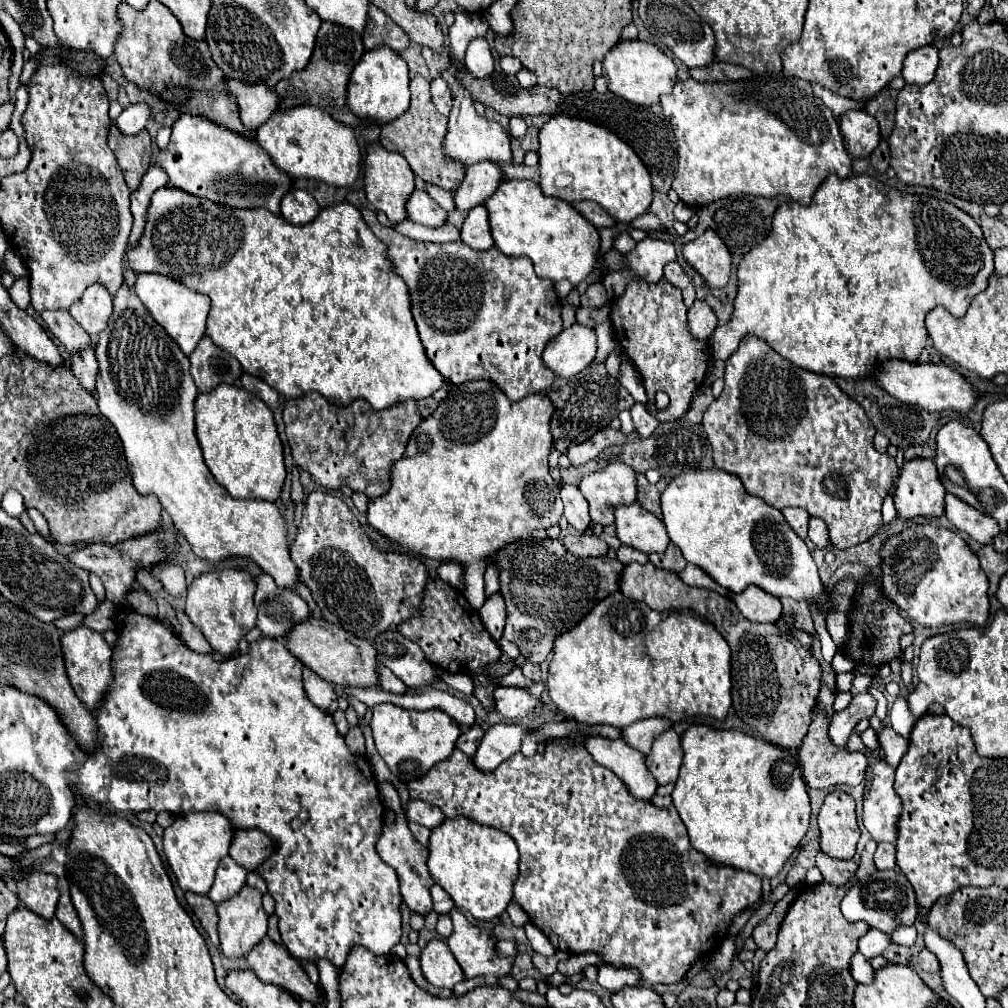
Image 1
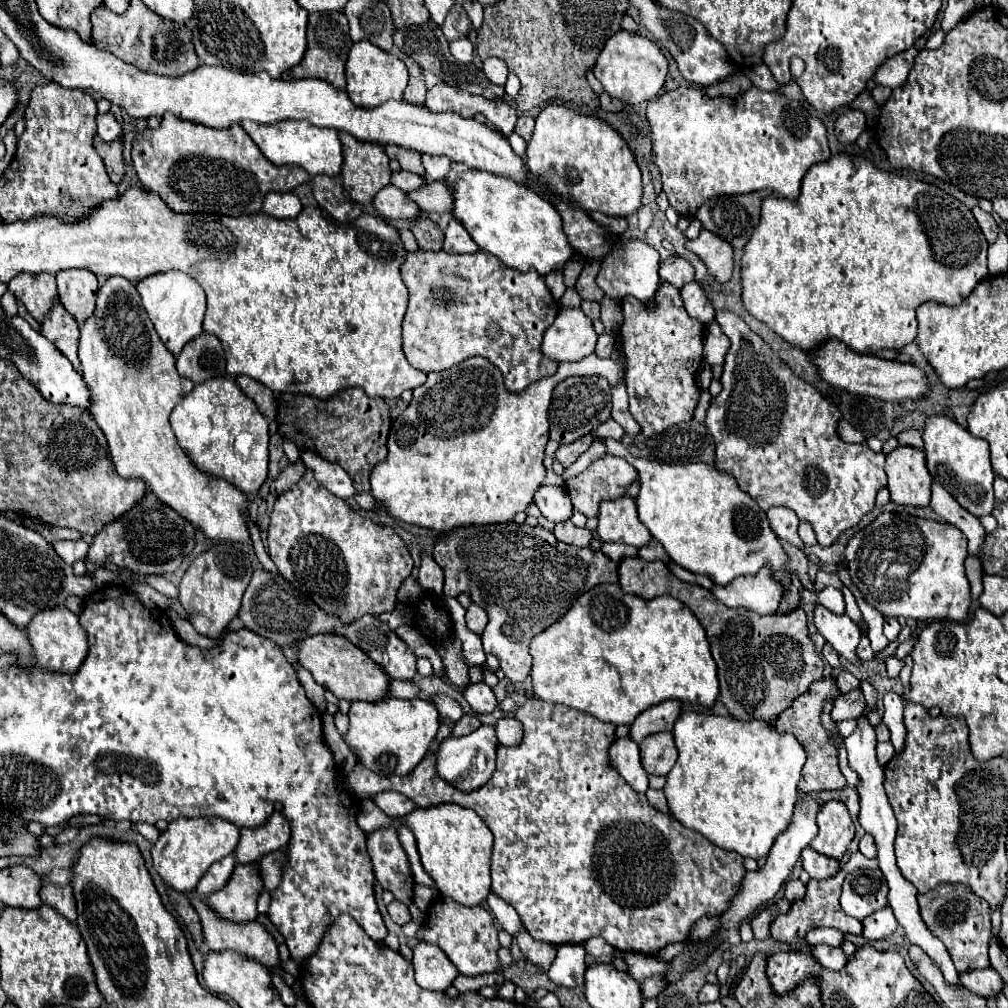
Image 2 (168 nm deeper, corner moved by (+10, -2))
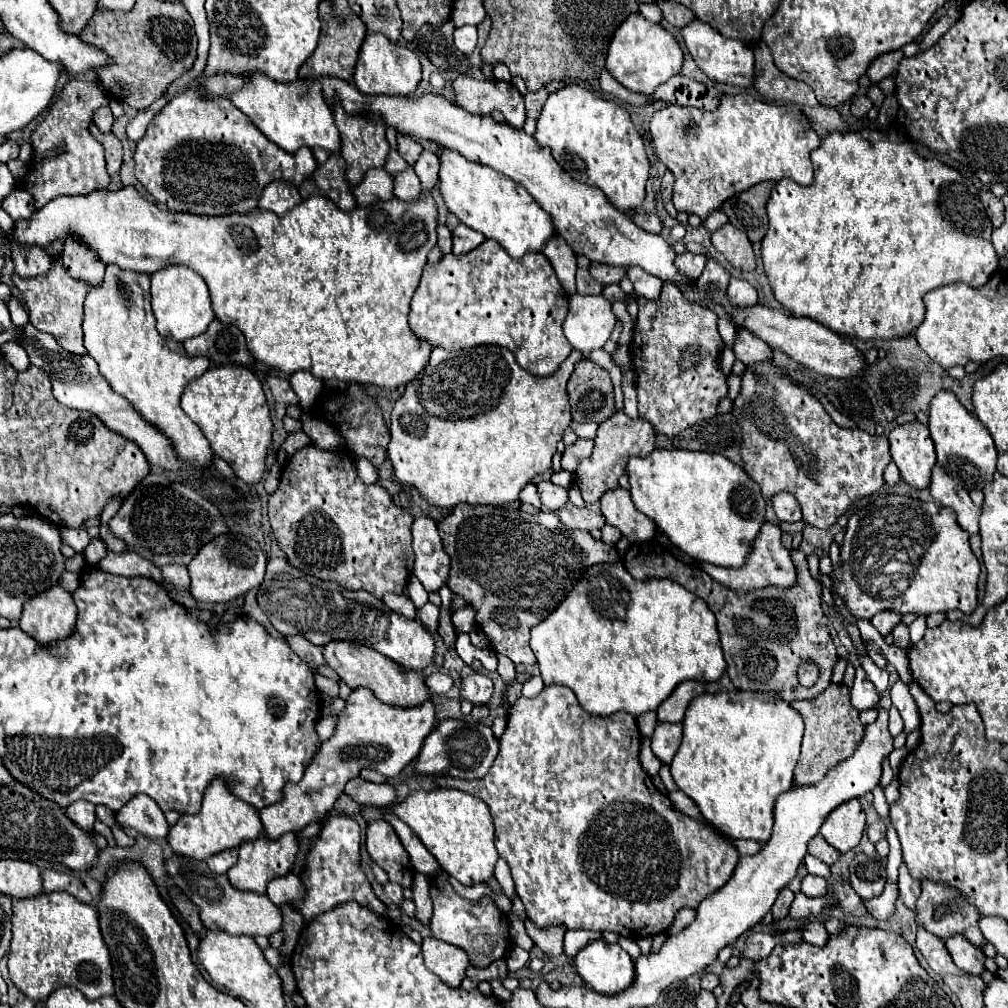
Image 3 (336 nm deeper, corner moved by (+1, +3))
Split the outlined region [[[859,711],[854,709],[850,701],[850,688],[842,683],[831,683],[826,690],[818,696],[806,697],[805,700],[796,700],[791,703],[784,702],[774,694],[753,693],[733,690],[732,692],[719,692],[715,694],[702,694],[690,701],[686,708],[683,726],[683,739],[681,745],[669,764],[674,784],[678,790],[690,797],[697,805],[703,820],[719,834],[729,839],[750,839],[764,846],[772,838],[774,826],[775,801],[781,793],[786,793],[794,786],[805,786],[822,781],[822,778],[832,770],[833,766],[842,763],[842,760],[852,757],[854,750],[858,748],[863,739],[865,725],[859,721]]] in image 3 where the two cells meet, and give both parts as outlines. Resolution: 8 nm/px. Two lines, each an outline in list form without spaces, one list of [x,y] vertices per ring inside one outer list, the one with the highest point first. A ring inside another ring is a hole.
[[[831,683],[818,696],[806,697],[790,704],[801,715],[805,730],[801,744],[801,754],[795,769],[794,786],[805,786],[822,781],[833,766],[852,757],[863,739],[865,725],[859,721],[859,711],[850,701],[850,688],[842,683]]]
[[[733,690],[702,694],[686,708],[681,745],[669,764],[674,784],[697,805],[703,820],[729,839],[750,839],[764,846],[772,838],[775,801],[794,787],[805,723],[774,694]]]

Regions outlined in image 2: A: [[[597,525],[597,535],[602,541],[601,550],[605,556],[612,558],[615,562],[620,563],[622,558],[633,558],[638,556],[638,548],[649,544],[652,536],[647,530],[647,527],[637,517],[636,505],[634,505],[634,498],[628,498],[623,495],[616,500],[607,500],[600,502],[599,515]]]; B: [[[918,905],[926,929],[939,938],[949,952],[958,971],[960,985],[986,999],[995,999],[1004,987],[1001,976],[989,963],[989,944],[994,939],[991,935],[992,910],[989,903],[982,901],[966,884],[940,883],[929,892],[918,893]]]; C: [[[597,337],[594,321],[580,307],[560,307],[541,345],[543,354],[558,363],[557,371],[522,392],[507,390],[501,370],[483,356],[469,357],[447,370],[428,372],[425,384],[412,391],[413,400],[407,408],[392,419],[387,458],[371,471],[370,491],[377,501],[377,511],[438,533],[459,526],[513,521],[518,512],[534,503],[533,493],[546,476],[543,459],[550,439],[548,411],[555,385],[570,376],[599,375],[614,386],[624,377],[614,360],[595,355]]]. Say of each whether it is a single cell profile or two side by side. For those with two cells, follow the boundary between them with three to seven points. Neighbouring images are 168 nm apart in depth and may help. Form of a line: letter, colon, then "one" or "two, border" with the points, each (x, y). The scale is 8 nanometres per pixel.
A: two, border (602, 542), (620, 541), (633, 545), (637, 549)
B: two, border (990, 965), (974, 969), (958, 973)
C: two, border (593, 353), (585, 355), (576, 361), (564, 360), (557, 362)

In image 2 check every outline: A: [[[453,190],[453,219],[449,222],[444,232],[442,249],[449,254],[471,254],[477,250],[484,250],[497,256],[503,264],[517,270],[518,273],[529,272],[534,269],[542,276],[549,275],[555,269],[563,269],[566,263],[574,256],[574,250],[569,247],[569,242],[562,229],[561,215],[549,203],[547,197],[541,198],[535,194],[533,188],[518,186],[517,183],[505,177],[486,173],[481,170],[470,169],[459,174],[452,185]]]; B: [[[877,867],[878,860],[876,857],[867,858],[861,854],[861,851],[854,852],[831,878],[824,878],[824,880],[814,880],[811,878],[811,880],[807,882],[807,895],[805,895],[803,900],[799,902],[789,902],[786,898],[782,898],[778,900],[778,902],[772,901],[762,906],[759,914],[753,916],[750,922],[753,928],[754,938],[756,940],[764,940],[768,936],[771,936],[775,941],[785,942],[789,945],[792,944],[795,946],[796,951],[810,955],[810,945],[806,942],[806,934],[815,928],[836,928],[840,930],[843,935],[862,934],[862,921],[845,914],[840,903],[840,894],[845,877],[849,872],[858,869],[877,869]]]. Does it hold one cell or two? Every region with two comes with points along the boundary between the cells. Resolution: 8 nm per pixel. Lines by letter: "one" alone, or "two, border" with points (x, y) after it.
A: two, border (453, 217), (464, 227), (472, 241), (480, 249)
B: two, border (792, 902), (785, 912), (781, 912), (772, 920), (769, 927), (770, 935)

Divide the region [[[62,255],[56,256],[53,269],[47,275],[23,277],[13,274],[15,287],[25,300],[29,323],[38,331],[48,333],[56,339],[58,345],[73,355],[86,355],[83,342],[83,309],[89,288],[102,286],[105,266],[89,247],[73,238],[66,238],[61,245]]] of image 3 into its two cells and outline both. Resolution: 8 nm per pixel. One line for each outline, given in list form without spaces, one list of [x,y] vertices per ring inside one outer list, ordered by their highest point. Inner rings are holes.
[[[66,238],[60,249],[62,255],[57,257],[70,277],[82,281],[89,288],[102,286],[105,266],[89,247],[76,239]]]
[[[57,256],[53,269],[50,269],[47,275],[24,279],[13,274],[13,281],[26,302],[29,323],[38,331],[54,336],[58,345],[67,352],[79,356],[86,355],[83,342],[83,309],[89,287],[70,277]]]

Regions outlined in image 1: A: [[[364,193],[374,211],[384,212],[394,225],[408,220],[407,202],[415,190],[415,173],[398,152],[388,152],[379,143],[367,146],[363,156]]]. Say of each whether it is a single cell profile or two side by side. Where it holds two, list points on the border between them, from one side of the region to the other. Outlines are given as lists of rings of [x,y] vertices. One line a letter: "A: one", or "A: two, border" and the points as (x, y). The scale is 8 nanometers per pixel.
A: one

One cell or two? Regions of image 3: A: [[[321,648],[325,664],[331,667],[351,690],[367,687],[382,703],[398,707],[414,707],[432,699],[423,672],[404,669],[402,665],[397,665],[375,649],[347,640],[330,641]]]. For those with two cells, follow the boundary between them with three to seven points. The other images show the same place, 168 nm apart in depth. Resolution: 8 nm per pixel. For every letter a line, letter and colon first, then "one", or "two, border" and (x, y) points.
A: one

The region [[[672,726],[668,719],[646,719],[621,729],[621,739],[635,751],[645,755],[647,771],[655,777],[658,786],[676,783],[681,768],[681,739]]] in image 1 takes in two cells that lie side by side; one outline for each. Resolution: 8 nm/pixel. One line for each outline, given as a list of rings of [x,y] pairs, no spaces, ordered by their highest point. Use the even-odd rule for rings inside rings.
[[[646,719],[621,729],[621,739],[635,751],[648,756],[656,736],[672,729],[668,719]]]
[[[670,729],[655,737],[651,751],[645,758],[645,765],[655,777],[656,784],[664,786],[677,782],[682,758],[680,736]]]

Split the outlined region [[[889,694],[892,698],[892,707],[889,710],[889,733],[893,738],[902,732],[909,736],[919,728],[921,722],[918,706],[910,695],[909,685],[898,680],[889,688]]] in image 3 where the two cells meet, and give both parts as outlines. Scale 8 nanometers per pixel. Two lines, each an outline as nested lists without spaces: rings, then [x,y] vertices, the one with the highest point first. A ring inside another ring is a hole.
[[[898,680],[889,688],[889,694],[892,698],[892,706],[902,717],[903,732],[909,736],[919,728],[921,722],[918,706],[910,695],[909,685]]]
[[[893,706],[889,710],[888,729],[893,738],[898,737],[903,732],[903,722],[900,713]]]

